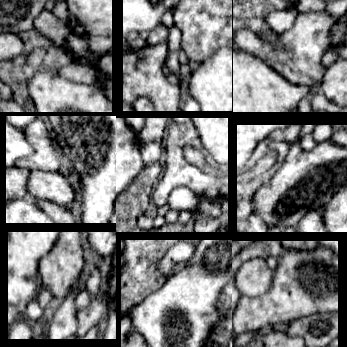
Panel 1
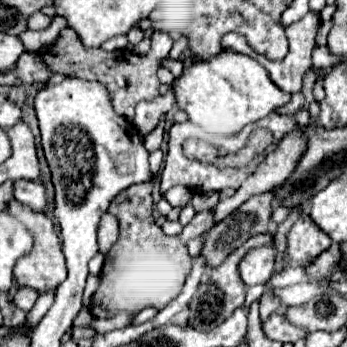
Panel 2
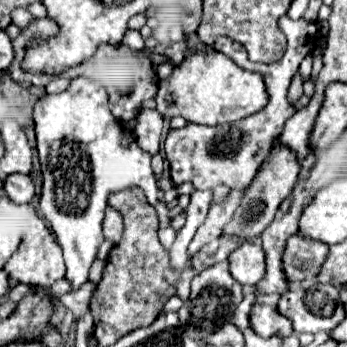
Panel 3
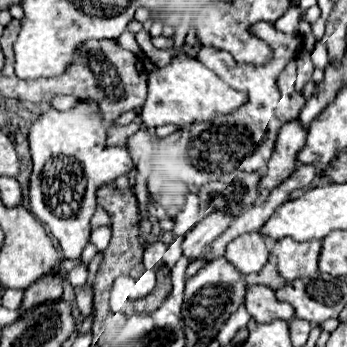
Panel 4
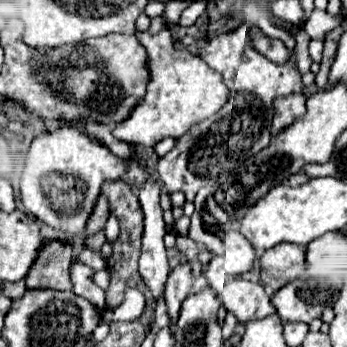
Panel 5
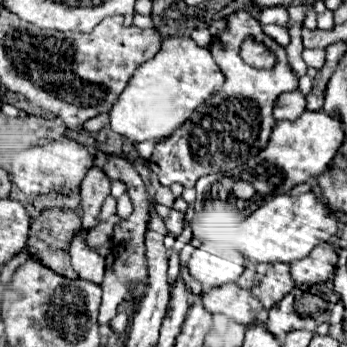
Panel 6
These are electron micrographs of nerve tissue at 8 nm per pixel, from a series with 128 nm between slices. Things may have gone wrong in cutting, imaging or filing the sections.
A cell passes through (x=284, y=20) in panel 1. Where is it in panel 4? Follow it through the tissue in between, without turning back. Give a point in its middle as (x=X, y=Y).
(x=289, y=22)

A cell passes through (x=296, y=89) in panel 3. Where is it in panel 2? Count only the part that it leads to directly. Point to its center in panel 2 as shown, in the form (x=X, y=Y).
(x=297, y=100)

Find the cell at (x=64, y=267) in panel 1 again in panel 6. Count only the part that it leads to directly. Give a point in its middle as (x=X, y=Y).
(x=3, y=231)

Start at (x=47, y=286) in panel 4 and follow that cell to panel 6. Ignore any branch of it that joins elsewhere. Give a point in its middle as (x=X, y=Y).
(x=50, y=236)

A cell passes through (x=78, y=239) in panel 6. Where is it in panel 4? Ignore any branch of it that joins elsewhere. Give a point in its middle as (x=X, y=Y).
(x=84, y=296)

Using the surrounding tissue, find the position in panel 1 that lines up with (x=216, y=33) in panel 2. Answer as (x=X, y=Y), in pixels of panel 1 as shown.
(x=219, y=27)

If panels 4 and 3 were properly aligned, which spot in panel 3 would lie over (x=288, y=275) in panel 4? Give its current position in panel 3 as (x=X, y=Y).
(x=281, y=286)

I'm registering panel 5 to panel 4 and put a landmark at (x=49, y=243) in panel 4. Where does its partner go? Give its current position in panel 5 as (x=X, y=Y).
(x=51, y=248)

